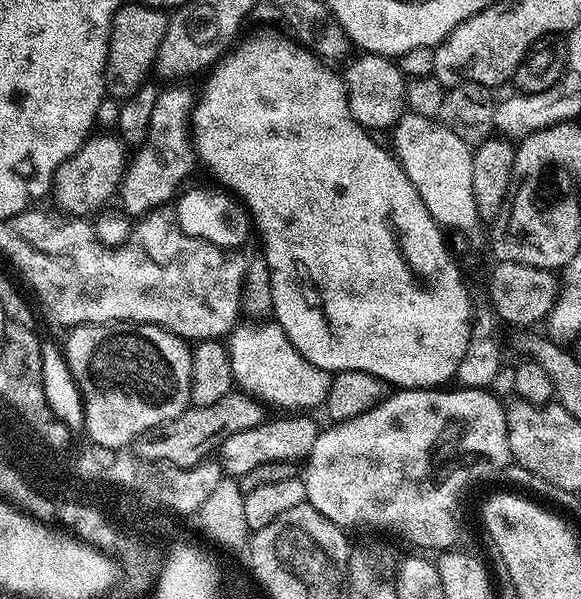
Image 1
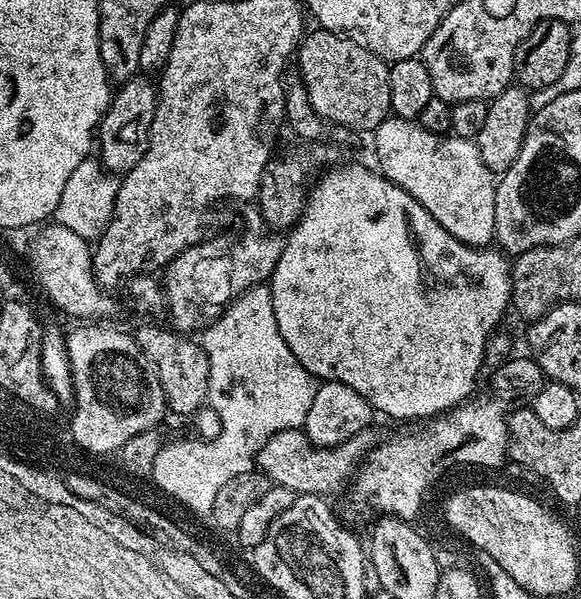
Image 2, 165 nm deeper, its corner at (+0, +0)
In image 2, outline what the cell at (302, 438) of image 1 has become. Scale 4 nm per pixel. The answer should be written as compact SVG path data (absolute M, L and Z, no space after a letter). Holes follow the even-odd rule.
M372 426L363 428L358 434L354 434L354 438L350 438L333 448L319 448L314 442L310 442L308 435L301 429L282 430L270 437L262 446L262 450L258 450L256 468L263 472L273 484L286 486L286 490L294 490L302 496L323 496L328 498L331 497L331 492L338 491L343 484L345 487L351 481L352 477L356 475L357 468L363 464L364 457L376 447L378 435L376 436L374 429L375 427Z

